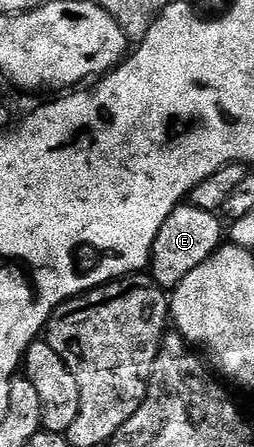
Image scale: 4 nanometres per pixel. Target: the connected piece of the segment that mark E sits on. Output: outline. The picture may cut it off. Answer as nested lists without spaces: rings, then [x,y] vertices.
[[[180,205],[168,217],[168,221],[160,225],[154,251],[150,254],[149,270],[163,289],[178,287],[180,281],[184,281],[184,277],[196,269],[196,265],[204,265],[204,261],[208,261],[208,257],[212,257],[223,246],[224,227],[222,231],[222,223],[218,218],[213,211],[205,211],[193,205]]]

